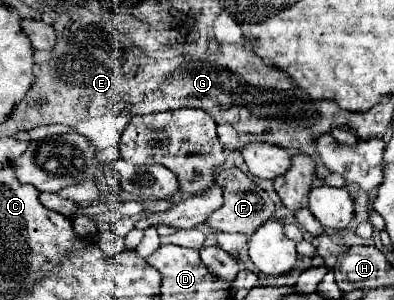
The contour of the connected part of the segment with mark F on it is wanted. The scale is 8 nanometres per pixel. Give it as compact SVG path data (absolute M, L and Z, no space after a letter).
M237 169L221 171L215 179L215 185L223 191L223 205L219 209L215 209L215 213L211 213L205 223L215 233L243 233L249 237L261 223L265 223L267 219L273 219L275 205L273 205L271 197L241 169L239 171Z

